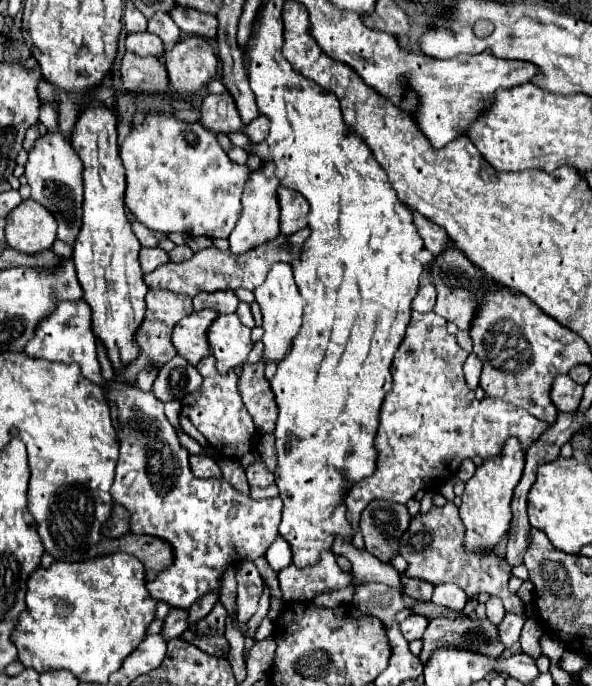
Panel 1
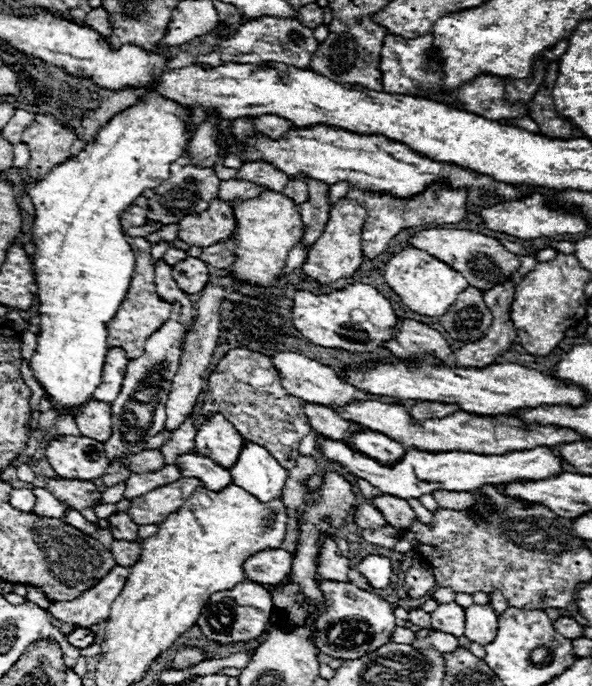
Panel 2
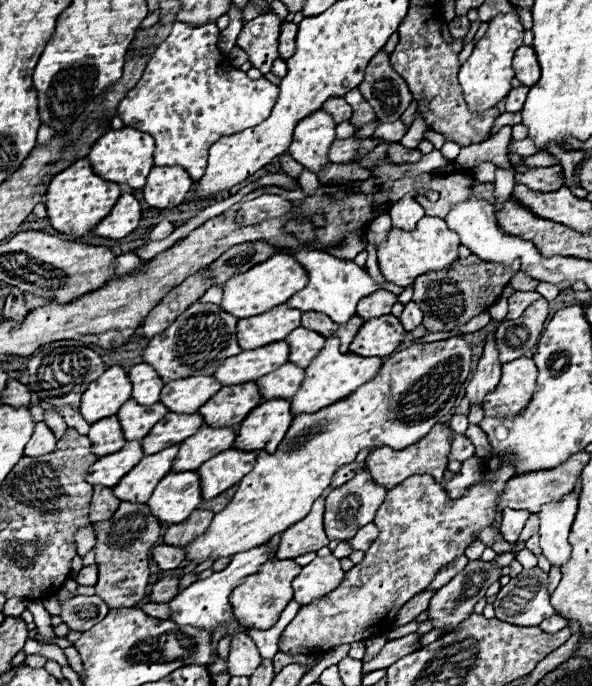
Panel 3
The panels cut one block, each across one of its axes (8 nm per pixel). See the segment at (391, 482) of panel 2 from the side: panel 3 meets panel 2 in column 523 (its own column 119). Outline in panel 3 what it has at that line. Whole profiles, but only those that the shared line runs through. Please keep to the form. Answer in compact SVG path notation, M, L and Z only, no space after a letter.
M126 442L126 446L122 450L118 450L116 454L108 454L98 458L92 466L90 472L86 476L86 480L96 486L116 486L116 482L120 482L120 478L124 474L128 474L128 470L132 470L132 466L136 466L136 462L140 462L140 458L144 456L142 452L142 444L140 442Z

